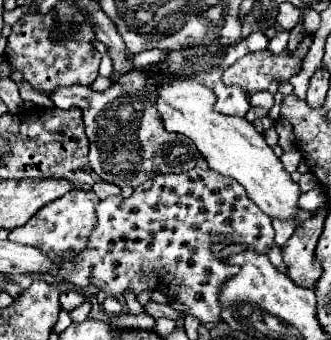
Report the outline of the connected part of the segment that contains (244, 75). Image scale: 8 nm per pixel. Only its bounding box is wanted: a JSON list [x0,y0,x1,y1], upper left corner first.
[222,34,314,94]

